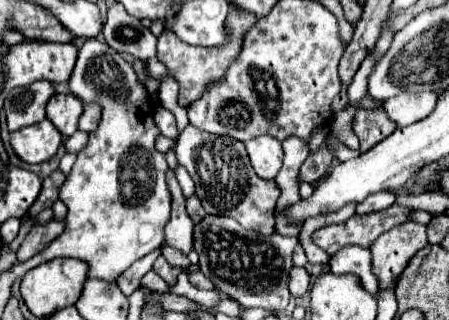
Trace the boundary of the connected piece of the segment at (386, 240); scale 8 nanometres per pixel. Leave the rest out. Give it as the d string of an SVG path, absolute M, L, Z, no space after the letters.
M398 225L380 235L370 247L372 271L380 279L380 291L396 287L408 261L428 245L424 225Z

